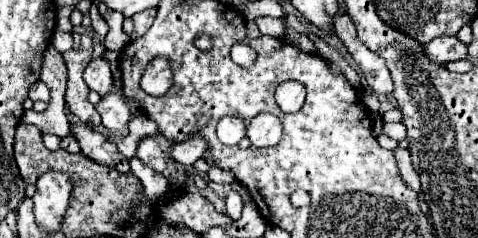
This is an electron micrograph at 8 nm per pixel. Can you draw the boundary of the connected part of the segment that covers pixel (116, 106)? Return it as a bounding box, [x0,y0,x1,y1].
[96,84,130,130]

